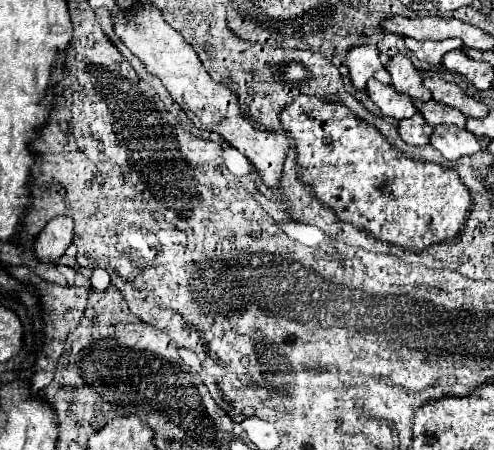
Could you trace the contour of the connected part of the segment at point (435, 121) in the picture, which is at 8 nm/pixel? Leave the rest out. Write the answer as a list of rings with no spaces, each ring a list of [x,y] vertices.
[[[414,100],[414,104],[416,104],[416,108],[420,110],[420,114],[426,118],[426,122],[430,126],[438,126],[438,124],[454,124],[458,128],[466,126],[466,116],[460,110],[444,106],[436,100],[430,100],[430,102]]]

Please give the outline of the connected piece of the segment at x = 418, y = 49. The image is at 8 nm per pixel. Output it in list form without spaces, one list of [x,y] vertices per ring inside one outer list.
[[[404,38],[406,42],[406,48],[410,52],[414,52],[414,56],[418,60],[424,60],[424,62],[430,62],[430,64],[440,64],[442,62],[442,56],[450,50],[456,50],[462,46],[462,42],[458,42],[458,38],[454,40],[440,40],[440,42],[416,42],[412,38]]]

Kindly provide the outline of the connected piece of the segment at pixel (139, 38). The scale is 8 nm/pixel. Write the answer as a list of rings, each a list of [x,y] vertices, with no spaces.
[[[140,4],[134,12],[114,16],[114,30],[118,38],[128,46],[128,50],[146,66],[146,70],[162,80],[164,88],[180,104],[180,108],[188,114],[188,118],[194,122],[196,128],[220,134],[230,146],[234,146],[254,164],[264,184],[276,194],[280,194],[282,166],[290,148],[288,138],[282,132],[256,130],[250,122],[246,122],[238,110],[236,94],[208,76],[206,68],[198,60],[198,54],[182,38],[182,34],[176,32],[162,18],[156,6]]]

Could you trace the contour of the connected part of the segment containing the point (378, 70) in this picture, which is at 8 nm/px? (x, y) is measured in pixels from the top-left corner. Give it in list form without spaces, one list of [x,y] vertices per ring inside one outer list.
[[[356,46],[346,56],[346,66],[350,80],[356,90],[364,90],[370,78],[376,78],[382,84],[390,84],[390,74],[380,62],[376,46]]]

